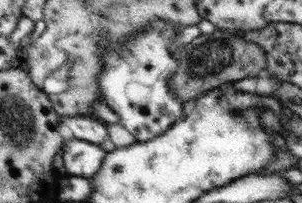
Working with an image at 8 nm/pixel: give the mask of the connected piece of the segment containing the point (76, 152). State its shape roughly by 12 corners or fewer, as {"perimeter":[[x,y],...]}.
{"perimeter":[[68,136],[64,173],[96,177],[104,146]]}

